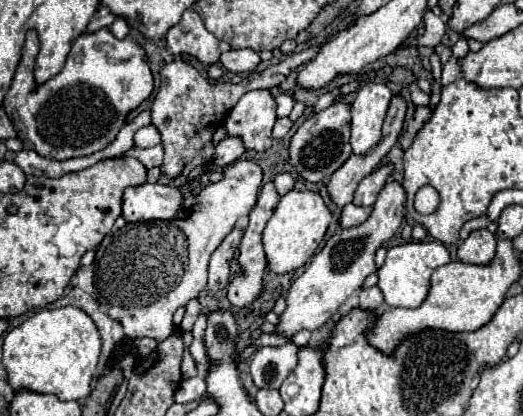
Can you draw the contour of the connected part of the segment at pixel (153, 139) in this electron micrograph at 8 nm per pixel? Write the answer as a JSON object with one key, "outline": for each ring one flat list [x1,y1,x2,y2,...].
{"outline":[[147,125,147,127,141,127,135,133,133,141,135,141,137,147,153,147,153,145,159,145,161,143,161,133,157,131,155,125]]}

